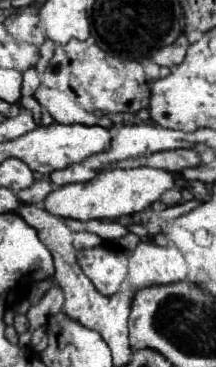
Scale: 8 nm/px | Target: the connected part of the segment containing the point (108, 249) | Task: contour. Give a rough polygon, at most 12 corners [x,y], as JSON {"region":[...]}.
{"region":[[112,244],[78,250],[76,262],[104,296],[128,274],[128,256]]}

